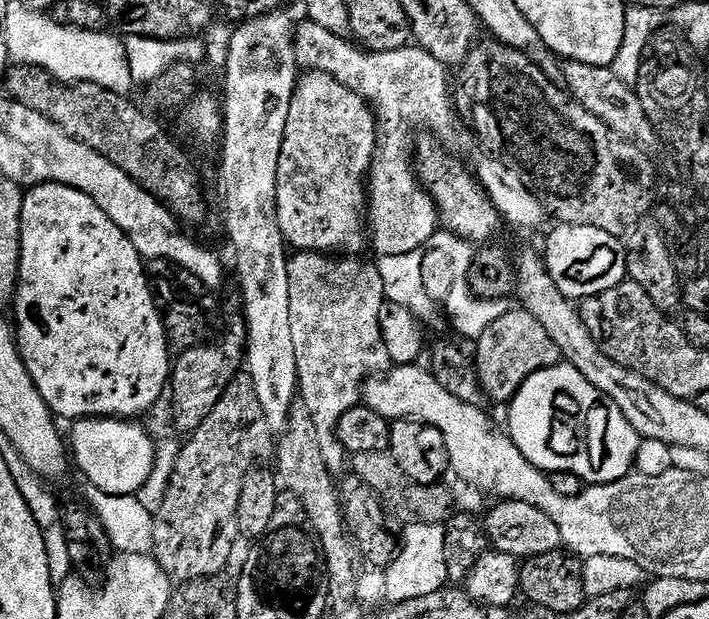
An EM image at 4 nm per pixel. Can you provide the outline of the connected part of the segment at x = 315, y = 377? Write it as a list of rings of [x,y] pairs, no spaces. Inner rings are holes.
[[[296,252],[289,259],[289,284],[290,284],[290,325],[291,337],[294,338],[294,355],[297,358],[297,378],[299,380],[299,395],[303,403],[316,423],[317,429],[324,428],[324,432],[329,430],[337,431],[338,422],[362,400],[362,385],[369,377],[377,377],[387,373],[393,367],[390,354],[386,350],[386,342],[382,338],[380,329],[380,311],[386,307],[386,299],[383,292],[382,278],[379,277],[379,270],[375,263],[367,264],[364,258],[337,258],[332,254],[321,254],[319,252]]]

